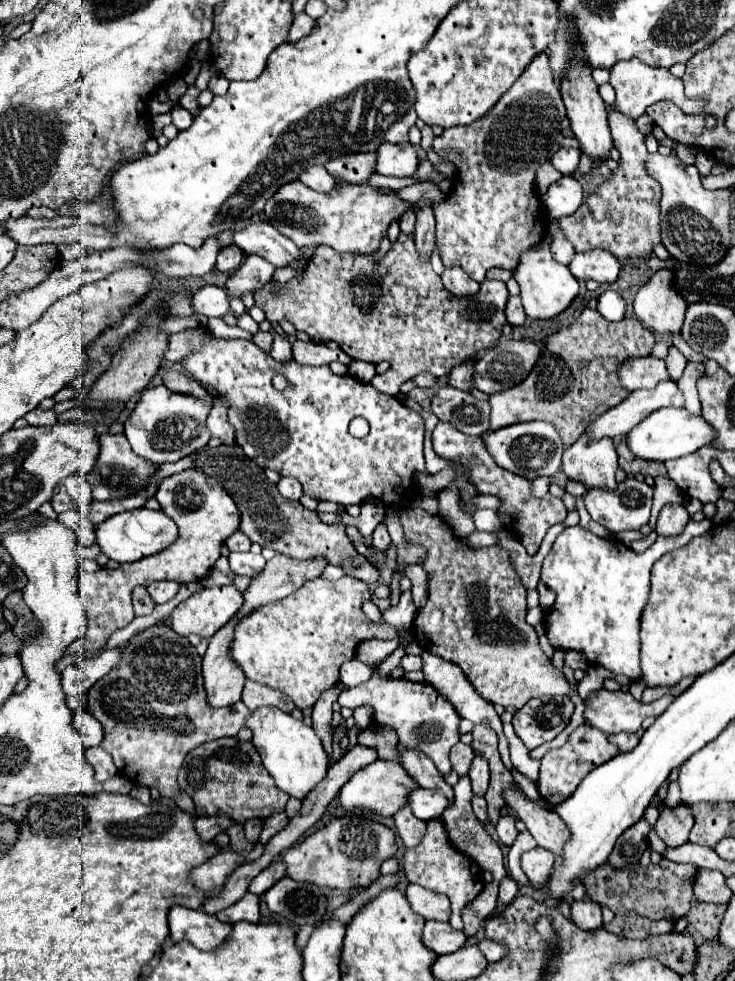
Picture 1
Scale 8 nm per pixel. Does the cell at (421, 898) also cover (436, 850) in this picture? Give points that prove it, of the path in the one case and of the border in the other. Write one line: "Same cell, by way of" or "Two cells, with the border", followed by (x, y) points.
Two cells, with the border (410, 884), (419, 884), (430, 892), (440, 893), (448, 897), (451, 906), (451, 916), (448, 922)

